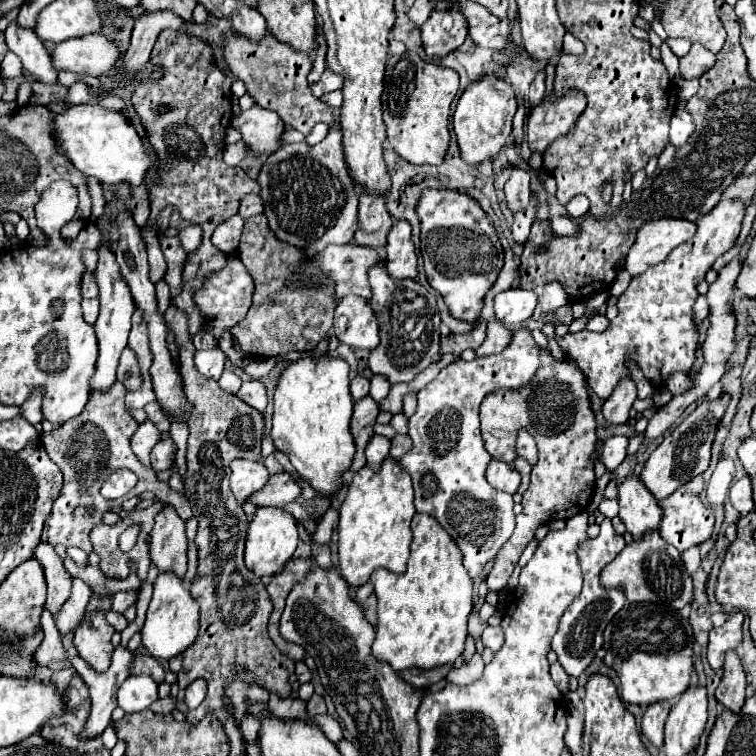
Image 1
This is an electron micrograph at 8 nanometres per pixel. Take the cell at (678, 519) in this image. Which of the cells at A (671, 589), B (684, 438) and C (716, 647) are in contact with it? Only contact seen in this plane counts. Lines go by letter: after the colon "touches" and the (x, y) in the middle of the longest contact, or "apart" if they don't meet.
A: touches (668, 542)
B: touches (671, 492)
C: apart

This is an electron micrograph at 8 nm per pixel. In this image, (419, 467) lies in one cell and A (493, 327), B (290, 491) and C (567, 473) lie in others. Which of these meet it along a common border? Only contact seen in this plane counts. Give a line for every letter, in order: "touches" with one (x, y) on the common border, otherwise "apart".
A: touches (501, 350)
B: apart
C: touches (497, 390)

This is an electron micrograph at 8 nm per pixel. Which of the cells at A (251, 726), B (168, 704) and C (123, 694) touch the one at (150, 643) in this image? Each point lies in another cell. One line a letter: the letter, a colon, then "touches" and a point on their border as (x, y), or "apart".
A: apart
B: apart
C: apart

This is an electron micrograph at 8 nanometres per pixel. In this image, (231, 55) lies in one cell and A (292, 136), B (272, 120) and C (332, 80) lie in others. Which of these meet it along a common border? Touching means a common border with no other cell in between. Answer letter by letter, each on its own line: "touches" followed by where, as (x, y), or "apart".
A: touches (296, 130)
B: touches (271, 110)
C: touches (312, 92)

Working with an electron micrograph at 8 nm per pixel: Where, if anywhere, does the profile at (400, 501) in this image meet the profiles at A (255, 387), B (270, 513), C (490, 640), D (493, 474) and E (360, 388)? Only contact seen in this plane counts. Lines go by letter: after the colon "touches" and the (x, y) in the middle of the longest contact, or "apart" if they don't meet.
A: apart
B: apart
C: apart
D: apart
E: apart

